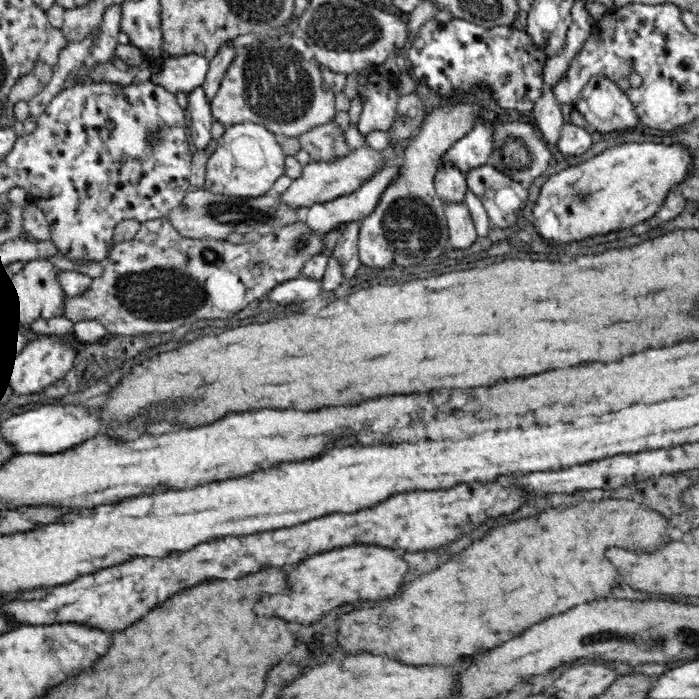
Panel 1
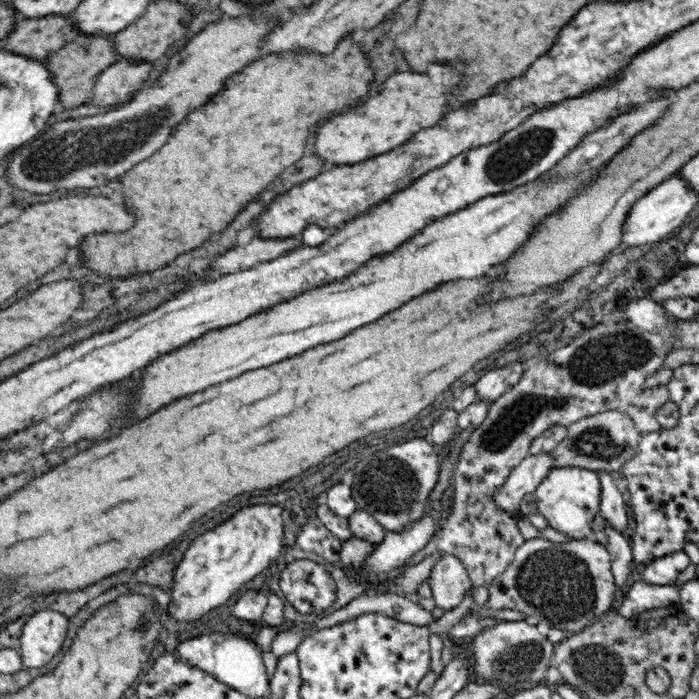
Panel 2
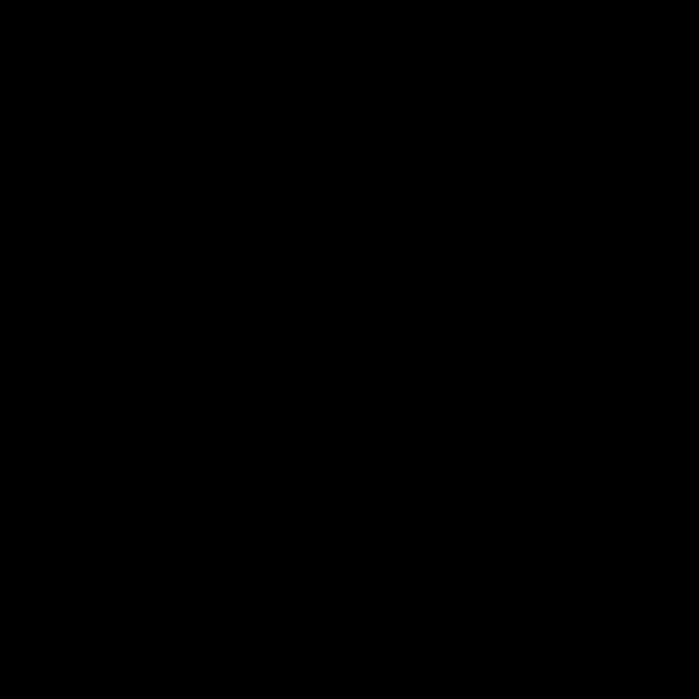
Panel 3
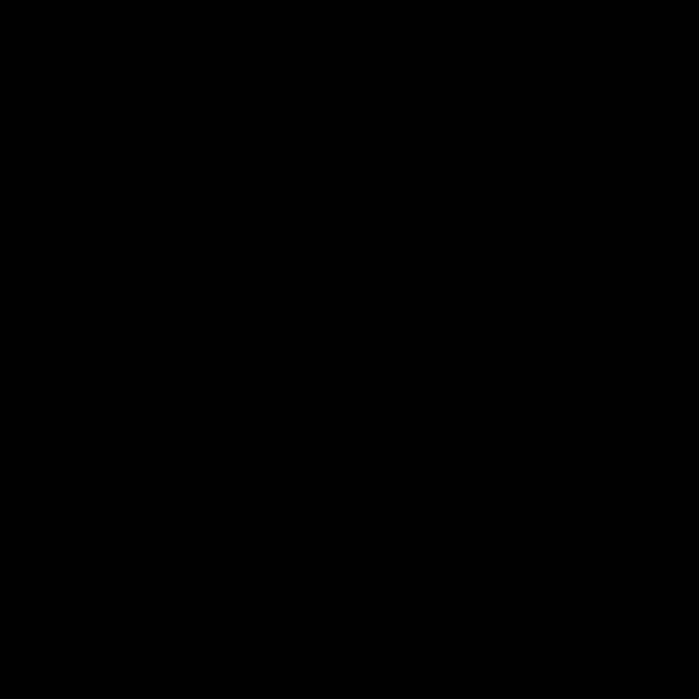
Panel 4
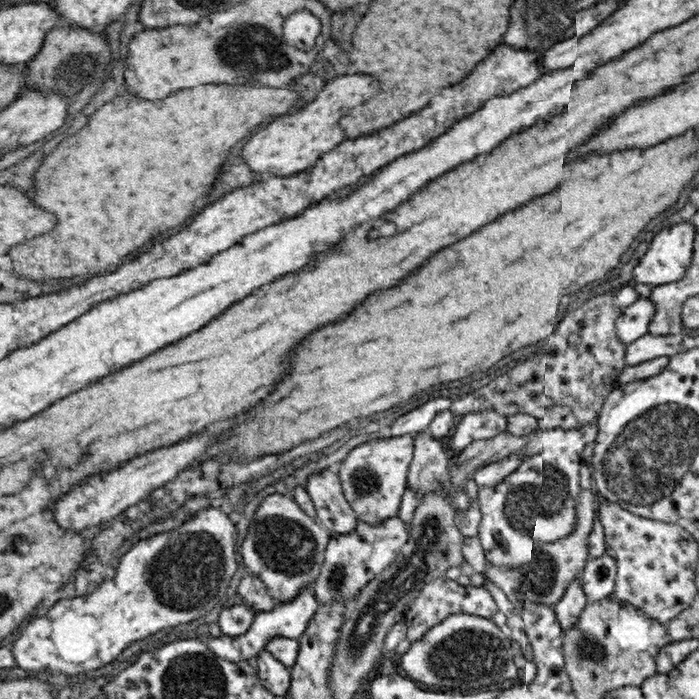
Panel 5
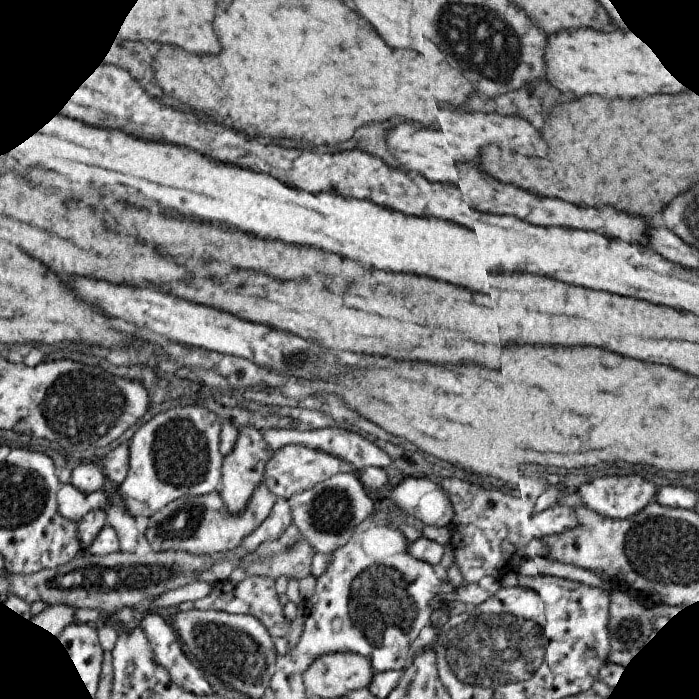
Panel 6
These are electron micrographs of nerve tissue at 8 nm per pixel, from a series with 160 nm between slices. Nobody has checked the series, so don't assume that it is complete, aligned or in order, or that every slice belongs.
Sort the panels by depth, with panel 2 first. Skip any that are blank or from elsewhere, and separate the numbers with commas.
2, 1, 5, 6

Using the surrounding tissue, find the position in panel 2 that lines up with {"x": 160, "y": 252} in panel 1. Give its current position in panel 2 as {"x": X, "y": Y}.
{"x": 626, "y": 395}

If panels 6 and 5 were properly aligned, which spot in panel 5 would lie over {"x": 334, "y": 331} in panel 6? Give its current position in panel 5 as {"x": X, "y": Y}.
{"x": 316, "y": 351}

